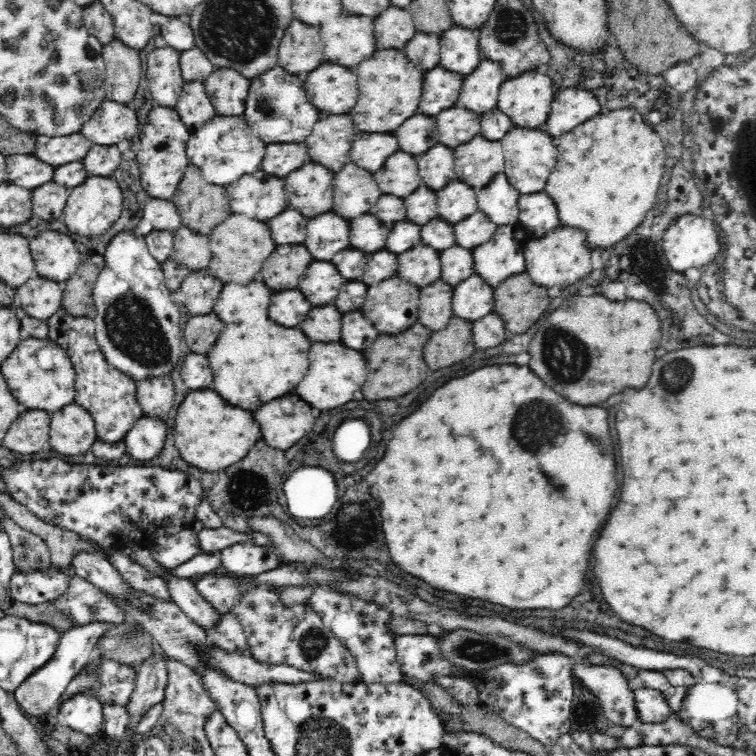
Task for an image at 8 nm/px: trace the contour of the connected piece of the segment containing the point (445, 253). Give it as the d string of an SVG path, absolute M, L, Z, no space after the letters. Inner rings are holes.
M458 244L452 245L448 250L442 250L440 260L442 260L441 279L453 287L475 273L472 250L464 250Z

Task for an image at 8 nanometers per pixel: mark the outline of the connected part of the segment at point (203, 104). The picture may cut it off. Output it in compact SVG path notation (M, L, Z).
M202 81L186 82L174 108L191 132L217 115Z

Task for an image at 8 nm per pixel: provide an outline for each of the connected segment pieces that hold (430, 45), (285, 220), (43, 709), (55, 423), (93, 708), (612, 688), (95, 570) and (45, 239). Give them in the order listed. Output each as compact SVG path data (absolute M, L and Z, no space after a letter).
M417 32L404 45L404 54L424 70L430 70L432 66L438 66L440 60L440 37L435 34Z
M286 210L272 218L270 230L276 244L302 244L306 238L306 224L310 218L300 214L298 210Z
M89 622L85 625L70 627L61 633L56 652L52 654L50 660L44 666L40 666L34 674L28 678L15 690L15 700L25 714L30 716L40 716L46 714L50 708L57 706L68 683L78 674L90 661L90 651L96 648L98 640L106 630L110 630L113 623L109 622Z
M70 404L52 414L48 445L57 453L84 454L97 440L94 420L86 408Z
M78 694L60 703L58 725L72 730L98 736L103 728L103 706L92 694Z
M580 662L574 664L574 676L598 698L604 714L612 724L624 727L637 725L635 695L619 668Z
M78 552L72 558L71 565L77 575L100 588L104 593L112 595L114 600L132 599L136 590L130 586L117 570L108 563L101 554Z
M62 231L34 233L28 237L28 242L38 276L61 285L77 271L85 258L76 249L74 240Z

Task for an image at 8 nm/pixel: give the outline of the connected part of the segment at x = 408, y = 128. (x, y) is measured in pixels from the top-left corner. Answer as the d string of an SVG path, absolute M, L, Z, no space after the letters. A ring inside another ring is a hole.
M414 114L412 118L408 118L394 132L394 136L398 138L400 150L404 150L408 154L422 154L422 152L430 150L436 142L440 143L434 118L424 116L424 114Z

